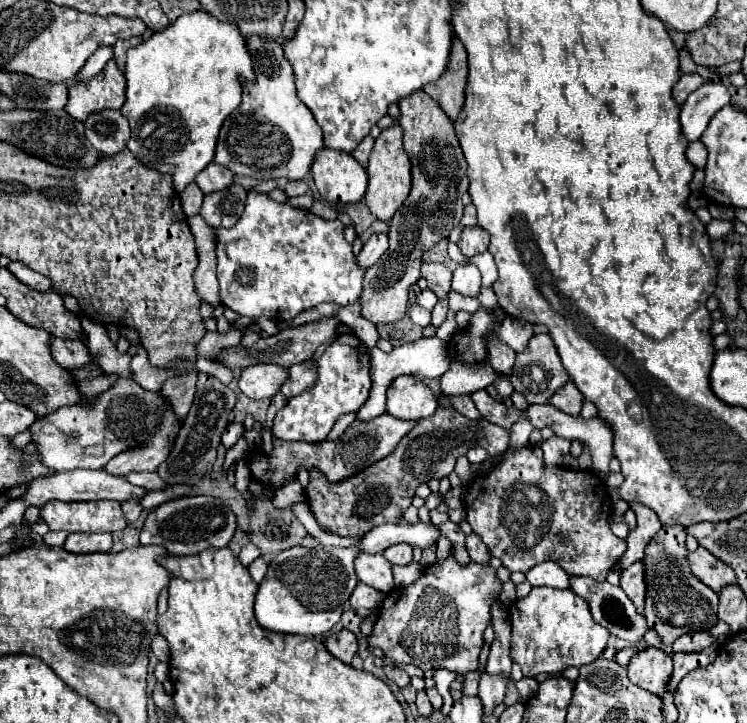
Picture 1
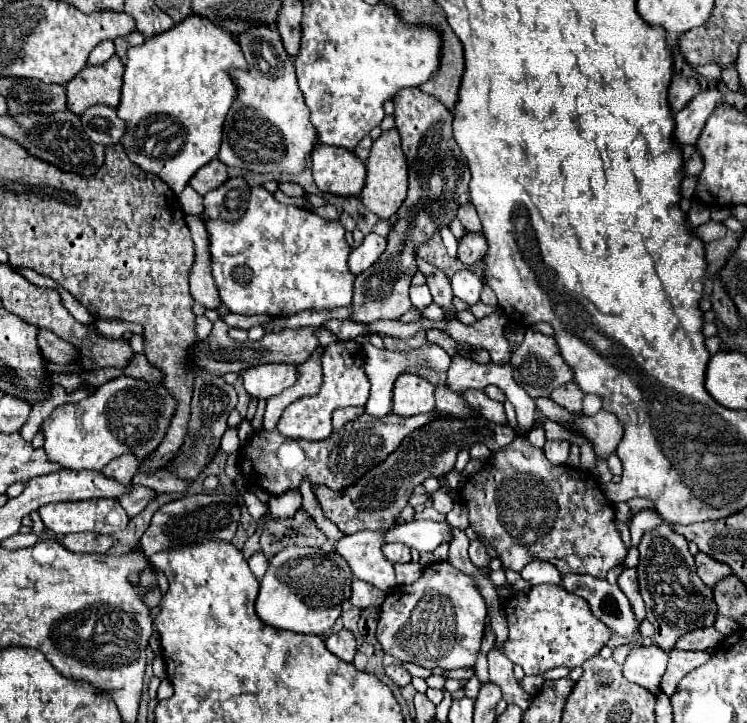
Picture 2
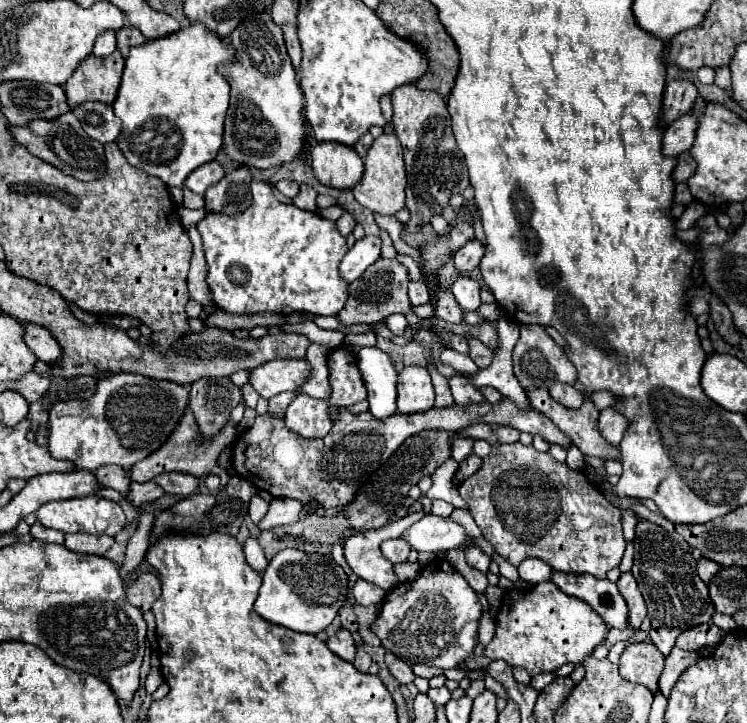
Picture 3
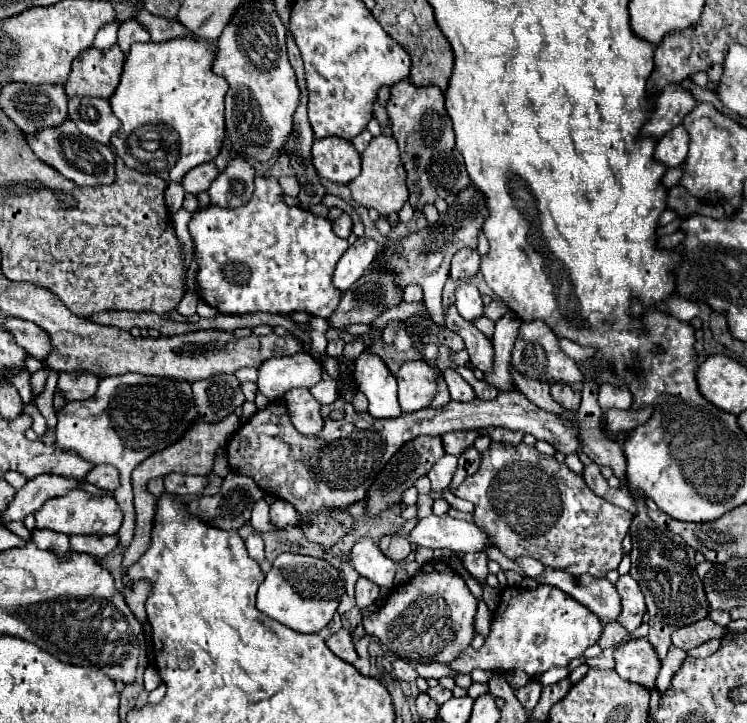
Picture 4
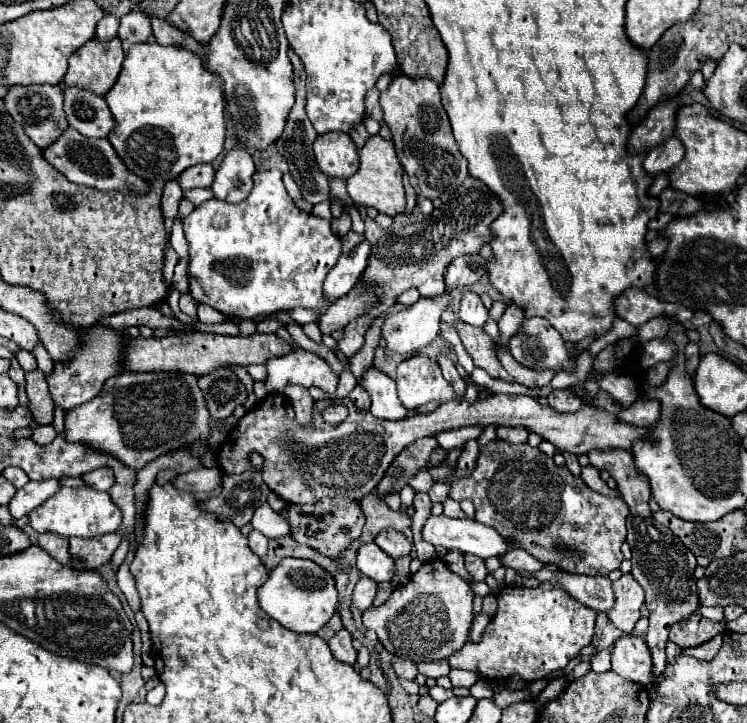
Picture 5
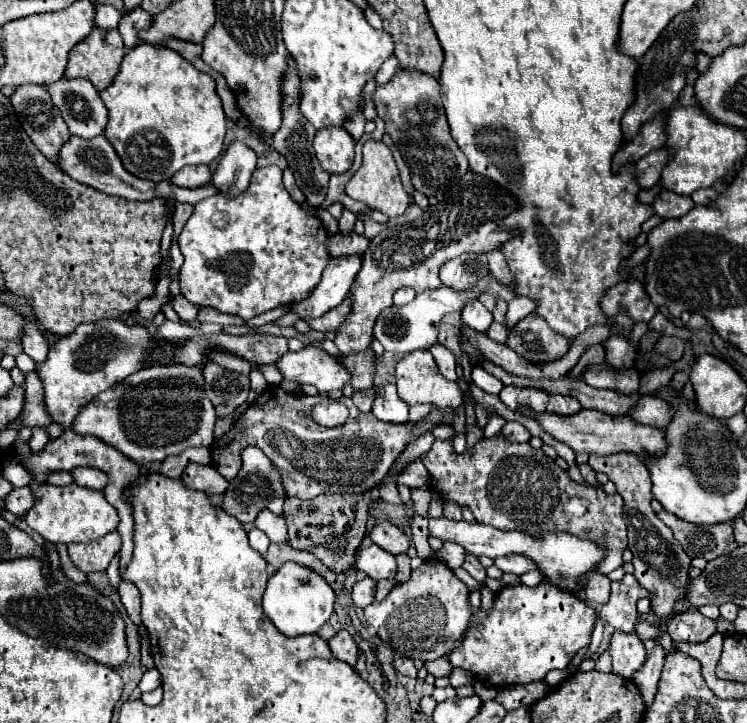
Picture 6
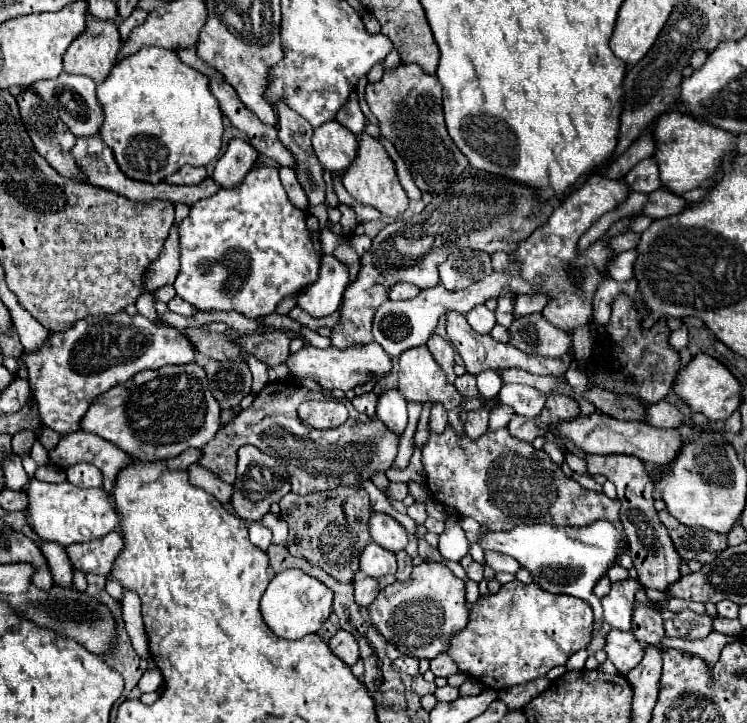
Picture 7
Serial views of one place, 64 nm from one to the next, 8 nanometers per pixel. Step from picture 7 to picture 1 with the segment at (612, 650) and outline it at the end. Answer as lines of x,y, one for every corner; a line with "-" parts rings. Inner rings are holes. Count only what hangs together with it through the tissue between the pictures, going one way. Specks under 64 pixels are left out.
642,648
638,650
628,666
628,678
632,684
662,696
666,692
666,684
672,674
672,656
666,654
662,648

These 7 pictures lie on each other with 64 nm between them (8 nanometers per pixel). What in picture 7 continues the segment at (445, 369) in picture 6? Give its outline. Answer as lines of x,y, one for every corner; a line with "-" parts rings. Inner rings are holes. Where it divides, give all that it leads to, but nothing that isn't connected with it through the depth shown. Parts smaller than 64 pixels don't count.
434,334
434,336
430,336
426,346
430,348
434,360
442,366
442,370
446,373
446,380
450,384
454,383
457,376
454,374
454,370
452,370
452,366
454,366
454,350
452,350
450,342
440,338
438,334

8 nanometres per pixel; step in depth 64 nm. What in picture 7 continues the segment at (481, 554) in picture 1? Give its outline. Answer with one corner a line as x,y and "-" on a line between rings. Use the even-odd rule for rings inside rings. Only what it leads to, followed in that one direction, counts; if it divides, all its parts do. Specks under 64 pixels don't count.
466,554
466,556
460,560
460,566
466,570
466,574
468,574
468,578
470,578
470,580
474,580
474,582
482,582
482,580
484,580
482,564
474,562
474,560
470,558
470,554

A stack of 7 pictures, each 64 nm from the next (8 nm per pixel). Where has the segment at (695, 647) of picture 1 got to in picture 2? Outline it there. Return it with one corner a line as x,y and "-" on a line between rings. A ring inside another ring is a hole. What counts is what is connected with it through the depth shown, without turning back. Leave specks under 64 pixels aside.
710,626
710,628
698,628
694,632
686,632
686,636
680,636
676,642
678,650
708,650
716,648
722,640
722,634

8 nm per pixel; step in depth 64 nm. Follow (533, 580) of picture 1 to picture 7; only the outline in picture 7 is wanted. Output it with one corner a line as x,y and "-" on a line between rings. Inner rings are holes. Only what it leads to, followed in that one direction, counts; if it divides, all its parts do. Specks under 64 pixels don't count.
484,552
484,560
486,560
486,566
490,566
494,572
516,574
520,570
520,564
514,558
500,552

